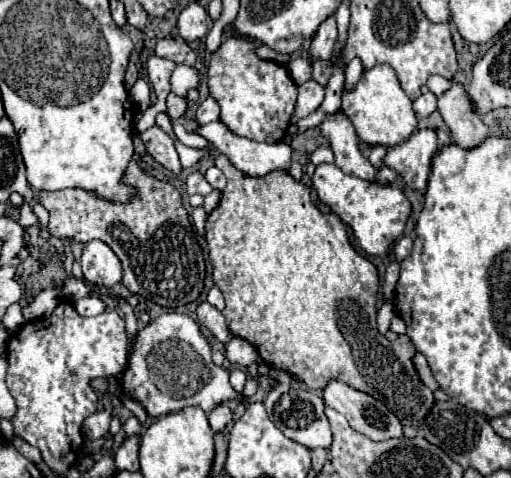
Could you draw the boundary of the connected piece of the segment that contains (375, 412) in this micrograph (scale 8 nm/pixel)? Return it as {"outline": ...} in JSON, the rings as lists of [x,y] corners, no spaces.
{"outline":[[[329,381],[323,391],[325,405],[337,409],[347,417],[351,427],[373,441],[387,441],[403,437],[403,425],[399,419],[377,399],[365,395],[343,381]]]}

